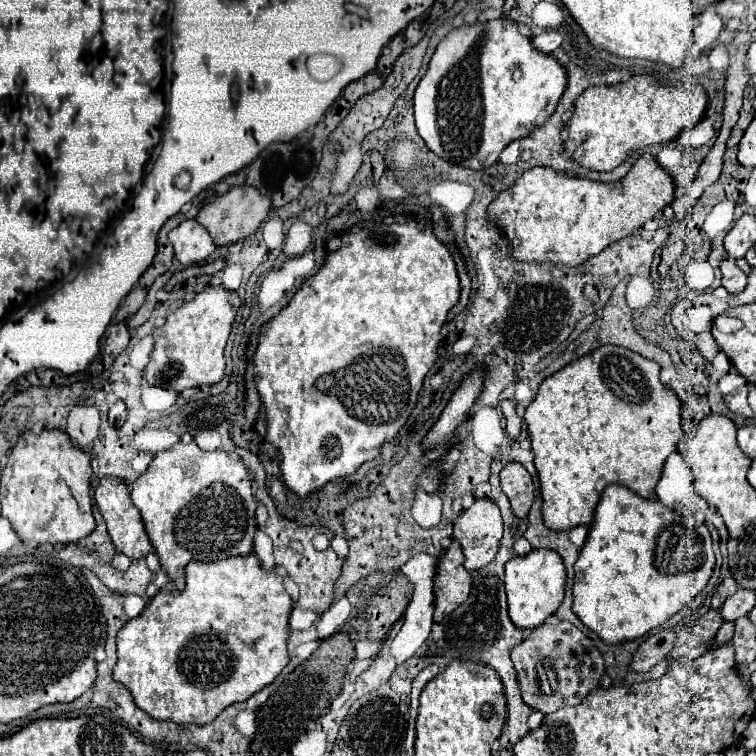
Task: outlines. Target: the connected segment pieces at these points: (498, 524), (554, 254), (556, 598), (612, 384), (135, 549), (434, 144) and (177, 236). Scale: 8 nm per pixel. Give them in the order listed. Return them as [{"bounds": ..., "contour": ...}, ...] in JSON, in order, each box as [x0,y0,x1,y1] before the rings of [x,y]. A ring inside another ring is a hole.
[{"bounds":[452,498,502,572],"contour":[[[490,498],[474,500],[474,504],[454,520],[452,538],[464,552],[464,568],[468,572],[490,564],[502,538],[502,516],[498,506]]]},{"bounds":[488,154,674,266],"contour":[[[644,154],[618,182],[570,178],[544,166],[530,168],[490,204],[488,214],[510,240],[516,260],[578,266],[586,258],[600,254],[606,246],[632,236],[672,200],[674,182],[670,174],[652,154]]]},{"bounds":[506,550,566,628],"contour":[[[532,550],[526,556],[516,556],[506,562],[506,596],[508,596],[508,614],[516,628],[538,628],[552,616],[564,598],[566,568],[558,552],[550,550]]]},{"bounds":[526,346,682,532],"contour":[[[602,346],[574,362],[570,362],[568,366],[564,366],[562,370],[558,370],[556,374],[548,376],[542,384],[540,384],[540,390],[534,398],[534,402],[526,408],[526,424],[528,424],[528,432],[530,432],[530,438],[532,438],[532,452],[534,452],[534,466],[538,470],[538,476],[540,476],[540,492],[542,492],[542,518],[544,518],[544,524],[554,530],[554,532],[562,532],[562,530],[572,530],[574,526],[588,526],[592,524],[592,516],[594,516],[594,508],[600,500],[600,494],[606,486],[610,484],[622,484],[626,488],[630,488],[632,492],[636,492],[638,496],[642,498],[652,498],[654,494],[654,488],[660,480],[660,474],[662,474],[662,466],[666,462],[666,458],[678,448],[678,442],[682,438],[682,426],[680,426],[680,400],[676,398],[676,394],[664,386],[660,382],[660,366],[654,362],[654,360],[648,360],[648,358],[642,358],[640,354],[628,350],[628,348],[622,348],[622,346]]]},{"bounds":[94,476,152,560],"contour":[[[106,476],[100,480],[98,488],[96,488],[96,494],[94,494],[94,500],[96,500],[96,506],[100,510],[100,514],[104,516],[106,524],[108,524],[108,534],[116,546],[118,552],[126,554],[128,558],[132,560],[138,560],[138,558],[146,558],[148,552],[152,550],[152,544],[150,544],[150,538],[146,534],[146,528],[144,528],[144,522],[140,518],[140,512],[138,508],[132,504],[132,498],[130,498],[130,490],[126,486],[126,482],[122,478],[114,478],[114,476]]]},{"bounds":[416,18,566,170],"contour":[[[496,18],[470,26],[464,24],[440,40],[428,64],[428,72],[416,88],[416,128],[428,148],[440,158],[464,168],[484,170],[498,162],[500,152],[512,140],[528,136],[536,126],[542,126],[548,120],[556,110],[564,88],[566,70],[560,68],[554,56],[536,50],[532,40],[518,32],[518,24],[514,20]]]},{"bounds":[168,220,216,264],"contour":[[[186,220],[168,234],[170,244],[174,246],[174,256],[184,264],[196,264],[206,260],[216,246],[212,244],[210,234],[196,220]]]}]

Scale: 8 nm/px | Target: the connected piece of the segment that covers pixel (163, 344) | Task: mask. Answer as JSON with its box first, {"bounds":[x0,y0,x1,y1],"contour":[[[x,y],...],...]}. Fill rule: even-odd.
{"bounds":[144,284,240,392],"contour":[[[220,284],[208,286],[198,292],[190,302],[176,308],[168,314],[166,324],[154,330],[154,352],[150,354],[150,362],[144,368],[144,378],[150,386],[170,388],[182,392],[192,386],[216,384],[224,378],[224,346],[230,334],[230,326],[240,308],[240,298],[236,292],[222,288]]]}

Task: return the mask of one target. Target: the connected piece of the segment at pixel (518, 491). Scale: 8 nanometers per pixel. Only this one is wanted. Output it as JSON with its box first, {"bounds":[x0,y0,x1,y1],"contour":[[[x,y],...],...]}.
{"bounds":[500,462,534,518],"contour":[[[508,462],[500,472],[500,486],[512,504],[512,512],[518,518],[526,518],[534,500],[534,484],[528,470],[520,462]]]}

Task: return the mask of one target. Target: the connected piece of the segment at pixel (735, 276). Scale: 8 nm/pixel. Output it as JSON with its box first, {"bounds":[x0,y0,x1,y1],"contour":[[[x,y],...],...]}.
{"bounds":[720,258,746,294],"contour":[[[732,258],[722,260],[720,272],[722,272],[722,286],[730,294],[738,294],[738,292],[742,292],[746,288],[746,274],[736,266],[736,262]]]}

